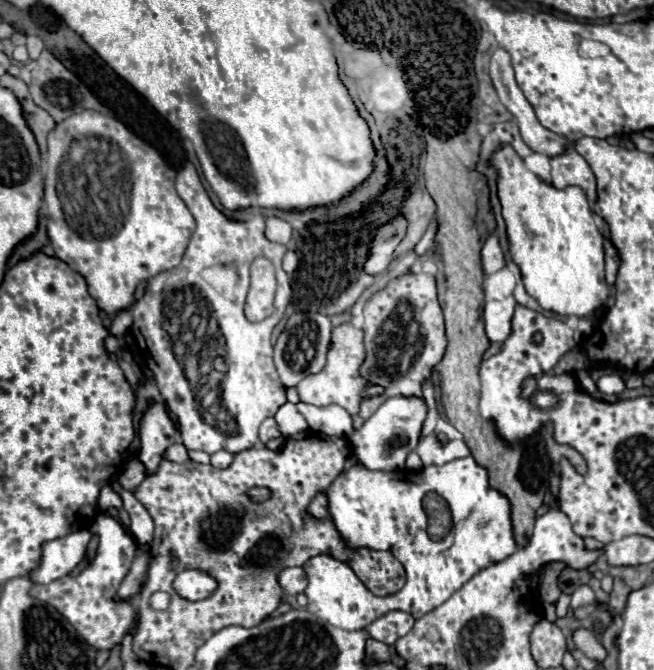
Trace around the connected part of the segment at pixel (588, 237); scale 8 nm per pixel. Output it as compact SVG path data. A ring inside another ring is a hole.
M500 145L490 165L496 169L498 199L506 223L510 257L520 267L524 287L542 309L558 315L592 315L608 299L604 281L604 237L600 235L590 203L580 187L556 189L540 181L518 157L512 145Z

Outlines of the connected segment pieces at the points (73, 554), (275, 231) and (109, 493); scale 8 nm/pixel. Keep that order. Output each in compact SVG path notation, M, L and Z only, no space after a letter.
M82 529L46 543L42 561L38 569L30 573L30 579L34 583L50 583L54 579L68 575L84 559L90 539L92 539L92 533Z
M272 215L272 217L268 217L268 221L266 221L266 237L268 237L270 241L284 243L284 245L286 245L286 243L290 241L290 237L292 237L292 229L290 229L290 225L288 225L284 219Z
M106 485L106 487L100 491L98 505L100 505L100 509L102 509L102 511L108 511L110 507L120 509L120 507L122 507L122 497L120 497L120 495L110 487L110 485Z

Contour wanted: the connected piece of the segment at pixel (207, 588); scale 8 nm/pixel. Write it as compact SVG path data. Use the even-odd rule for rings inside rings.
M188 569L174 579L174 587L184 599L198 601L198 599L206 599L216 589L216 581L202 571Z

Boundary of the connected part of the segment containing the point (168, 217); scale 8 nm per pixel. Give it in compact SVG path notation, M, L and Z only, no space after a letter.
M82 111L78 115L72 115L70 119L62 121L52 131L52 135L48 139L48 153L46 153L44 203L46 203L46 221L48 221L46 231L48 231L50 245L54 249L54 255L60 257L62 261L66 261L76 273L80 273L86 279L90 295L96 299L98 307L106 313L118 313L122 309L128 309L134 303L134 291L140 281L148 281L150 277L154 277L162 271L168 271L168 269L176 269L180 265L180 259L182 259L186 247L188 247L192 231L196 229L196 221L194 221L192 213L188 211L188 207L180 199L180 195L176 195L176 171L160 157L160 153L152 145L144 143L140 137L136 137L132 131L128 131L118 119L102 115L98 111Z

